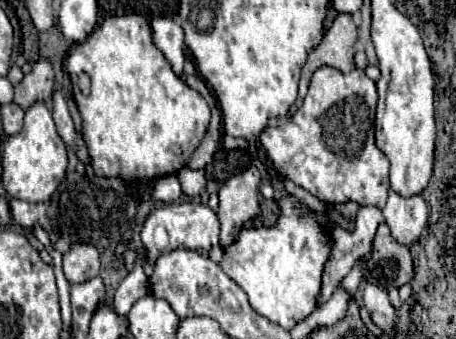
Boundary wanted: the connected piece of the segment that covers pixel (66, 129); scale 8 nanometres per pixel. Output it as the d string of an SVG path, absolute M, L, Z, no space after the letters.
M54 92L52 112L54 112L54 122L56 122L56 128L58 128L58 134L64 140L64 144L74 148L74 152L76 152L76 156L78 156L78 160L82 164L88 164L90 158L88 158L88 152L86 152L82 134L76 132L76 128L74 128L74 122L72 122L72 118L68 114L68 106L66 106L66 102L62 98L62 92Z

